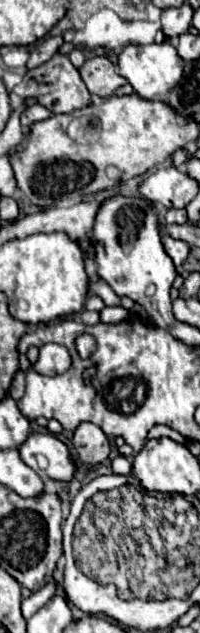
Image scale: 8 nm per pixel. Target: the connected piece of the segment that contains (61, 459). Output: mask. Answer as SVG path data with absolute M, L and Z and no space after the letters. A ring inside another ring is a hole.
M32 433L26 439L26 443L20 445L18 451L20 451L22 461L40 475L46 475L46 477L56 479L56 481L66 481L66 483L72 481L76 475L74 455L70 453L68 445L64 445L52 433L46 433L46 435ZM40 457L46 457L44 469L38 465Z

